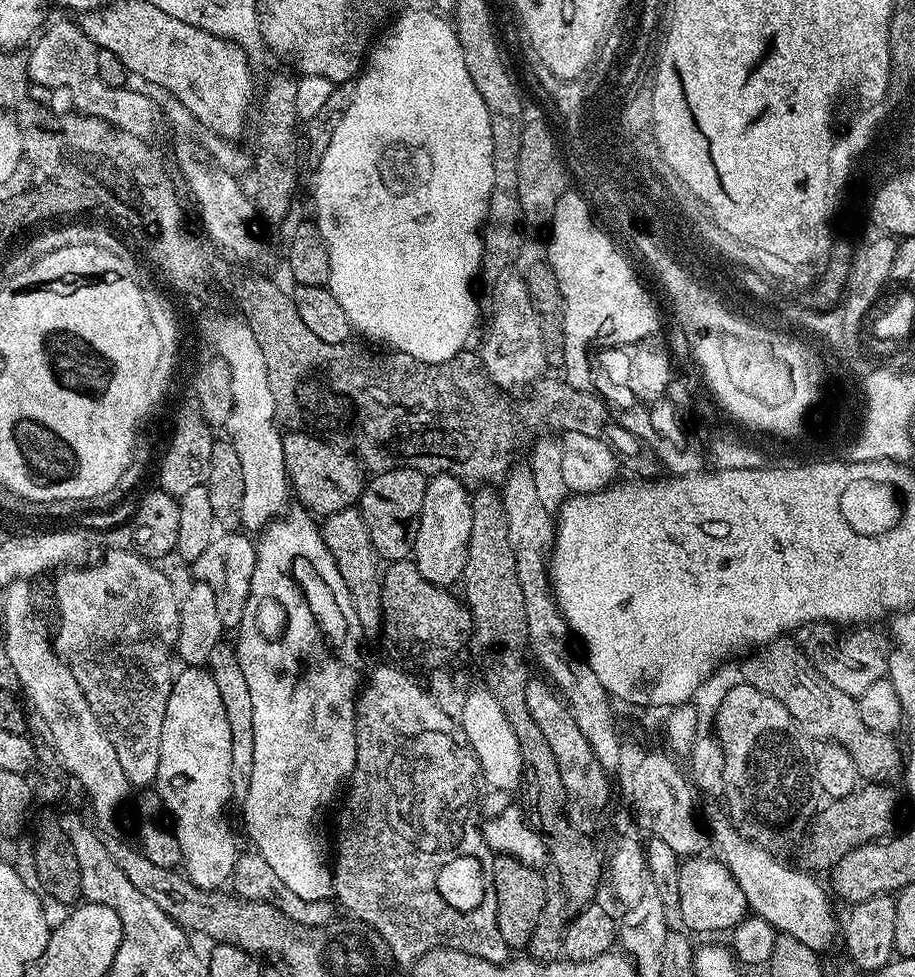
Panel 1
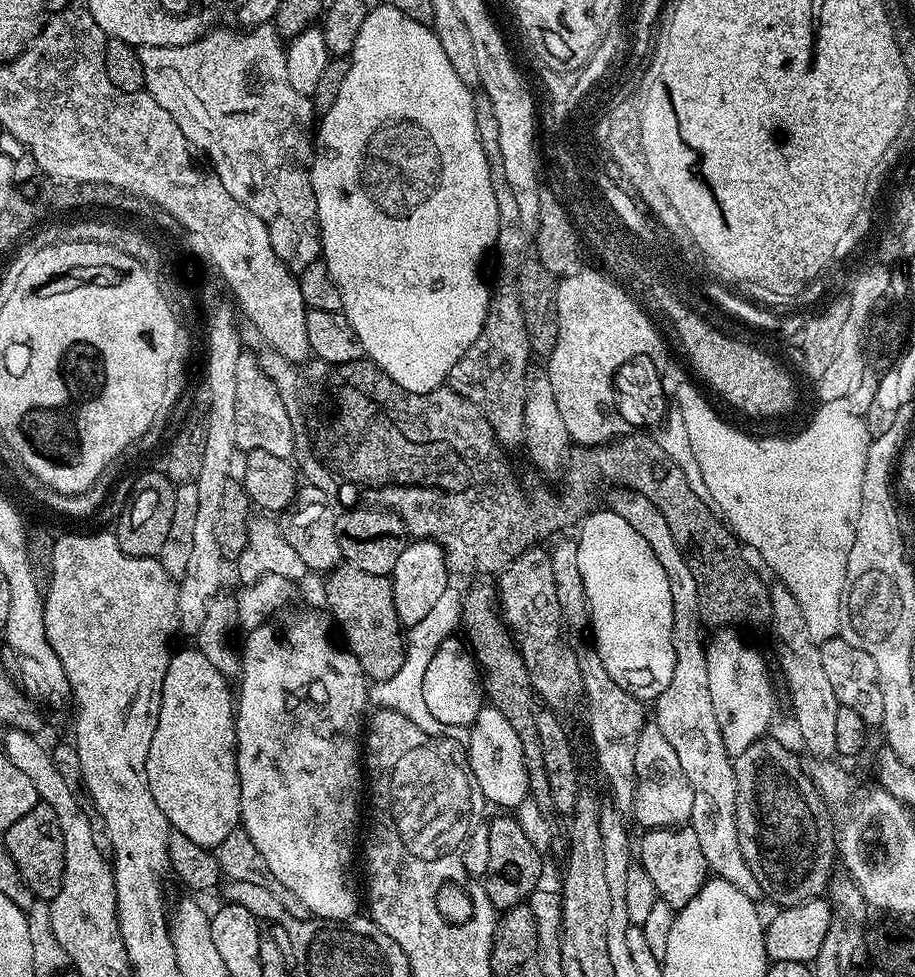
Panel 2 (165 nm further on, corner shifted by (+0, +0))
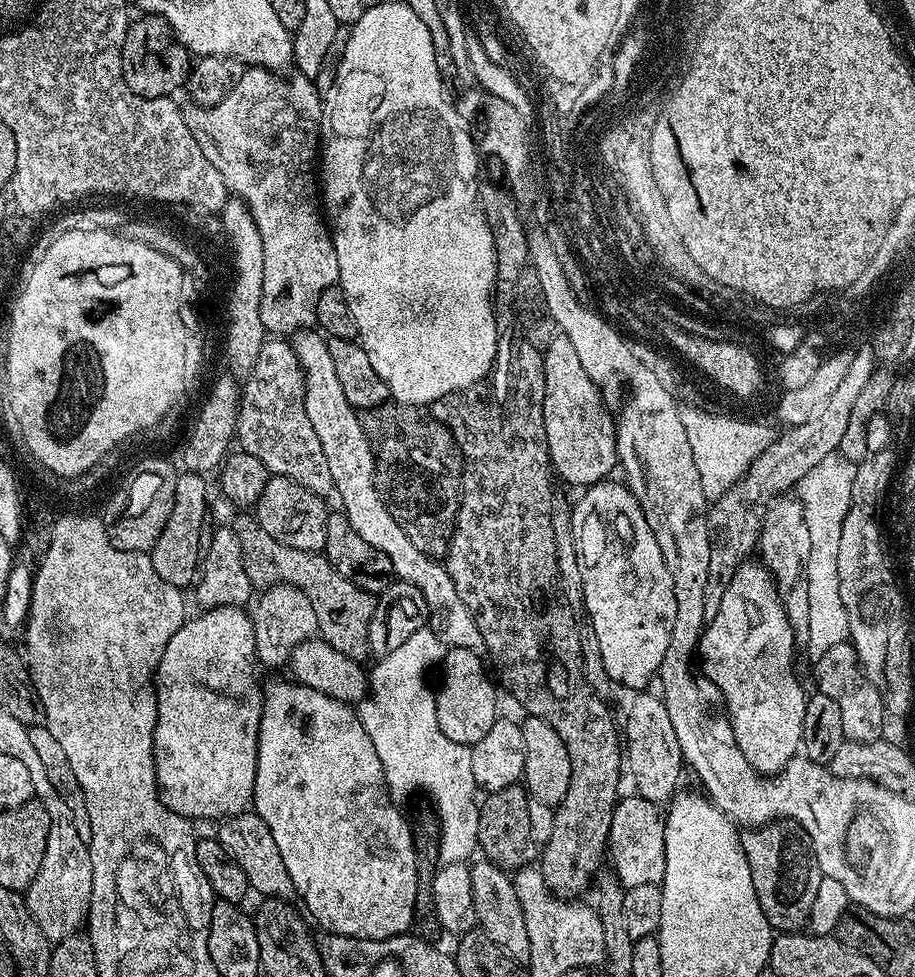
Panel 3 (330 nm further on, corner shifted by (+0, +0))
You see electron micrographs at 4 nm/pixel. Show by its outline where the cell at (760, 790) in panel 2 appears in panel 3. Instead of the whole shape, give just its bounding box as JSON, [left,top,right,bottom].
[740,818,822,934]

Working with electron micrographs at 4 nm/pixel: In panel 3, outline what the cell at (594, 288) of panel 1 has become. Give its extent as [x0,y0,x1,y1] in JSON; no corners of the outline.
[544,336,618,490]

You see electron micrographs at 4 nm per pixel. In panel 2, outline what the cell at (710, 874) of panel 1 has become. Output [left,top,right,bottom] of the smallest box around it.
[638,826,710,910]

